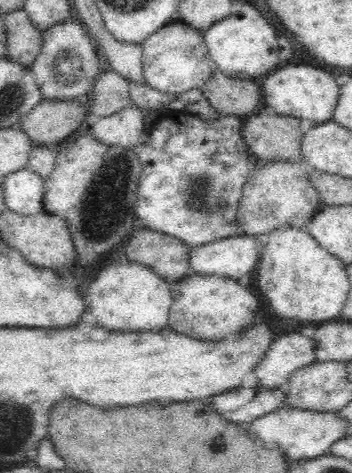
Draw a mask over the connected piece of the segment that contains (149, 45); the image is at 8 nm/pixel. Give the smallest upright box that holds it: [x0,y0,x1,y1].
[141,20,218,95]

